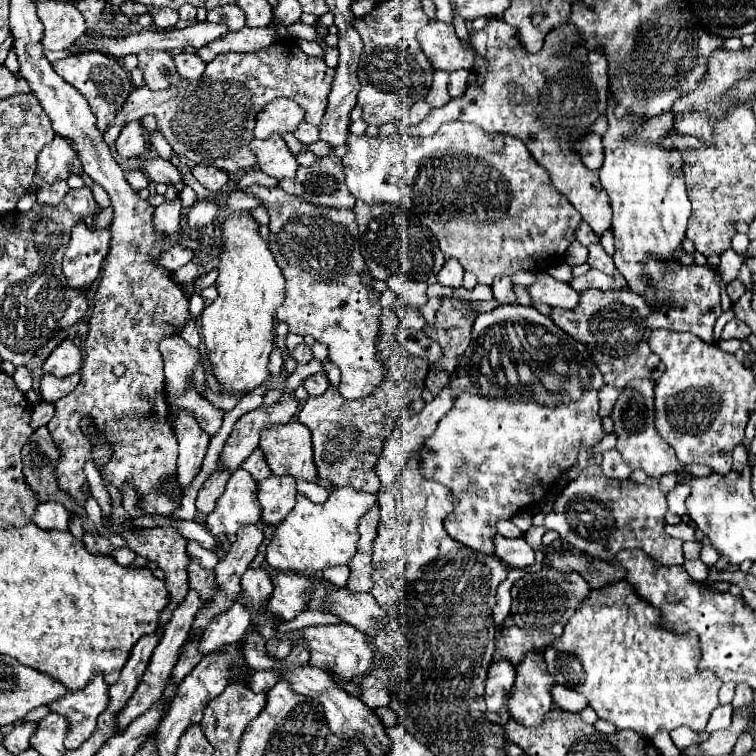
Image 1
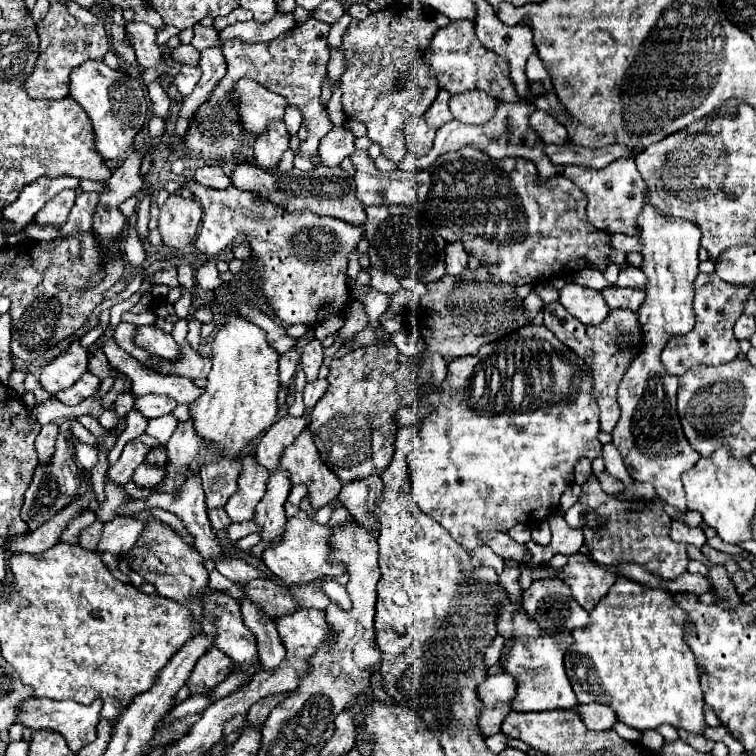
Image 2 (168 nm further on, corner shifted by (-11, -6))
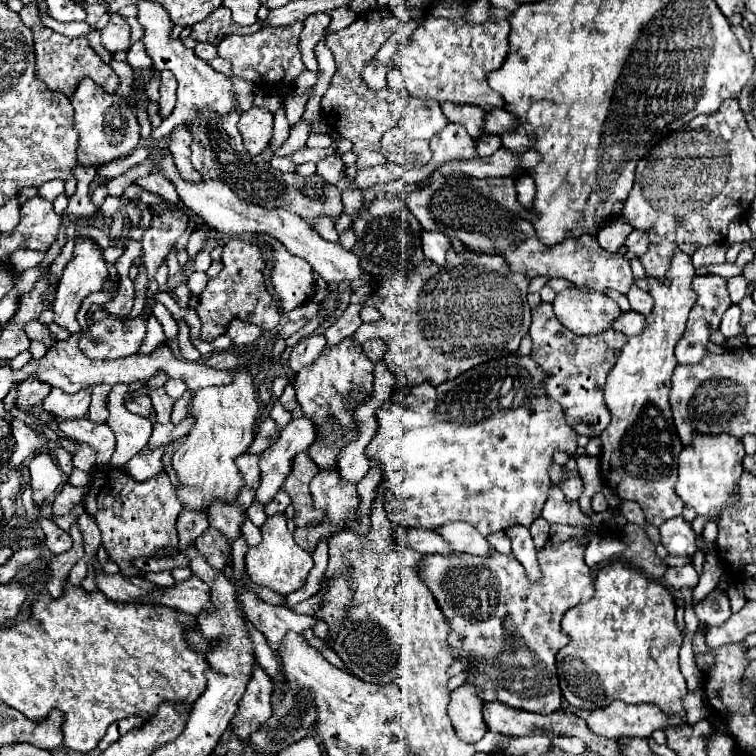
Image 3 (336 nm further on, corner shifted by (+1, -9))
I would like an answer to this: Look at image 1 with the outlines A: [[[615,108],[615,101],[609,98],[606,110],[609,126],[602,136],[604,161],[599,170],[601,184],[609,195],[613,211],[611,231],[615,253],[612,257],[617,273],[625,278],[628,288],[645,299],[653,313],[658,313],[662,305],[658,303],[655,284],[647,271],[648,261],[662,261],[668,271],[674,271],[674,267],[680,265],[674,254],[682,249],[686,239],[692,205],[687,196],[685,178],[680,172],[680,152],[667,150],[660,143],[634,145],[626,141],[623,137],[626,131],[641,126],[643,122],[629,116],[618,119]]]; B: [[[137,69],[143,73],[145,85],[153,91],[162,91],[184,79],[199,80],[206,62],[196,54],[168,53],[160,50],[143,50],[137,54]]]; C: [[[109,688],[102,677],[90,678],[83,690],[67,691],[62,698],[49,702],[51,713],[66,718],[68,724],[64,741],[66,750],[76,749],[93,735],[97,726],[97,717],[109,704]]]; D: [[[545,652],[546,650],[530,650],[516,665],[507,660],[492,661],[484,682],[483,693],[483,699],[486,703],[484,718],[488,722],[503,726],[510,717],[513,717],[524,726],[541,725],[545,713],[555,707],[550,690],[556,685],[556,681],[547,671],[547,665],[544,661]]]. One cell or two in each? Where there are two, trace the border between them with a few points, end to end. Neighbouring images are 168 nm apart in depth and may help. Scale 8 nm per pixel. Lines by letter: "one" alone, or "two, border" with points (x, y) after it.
A: one
B: two, border (173, 54), (172, 60), (176, 74), (182, 80)
C: one
D: two, border (516, 665), (514, 668), (514, 681), (507, 701), (507, 710), (510, 716)

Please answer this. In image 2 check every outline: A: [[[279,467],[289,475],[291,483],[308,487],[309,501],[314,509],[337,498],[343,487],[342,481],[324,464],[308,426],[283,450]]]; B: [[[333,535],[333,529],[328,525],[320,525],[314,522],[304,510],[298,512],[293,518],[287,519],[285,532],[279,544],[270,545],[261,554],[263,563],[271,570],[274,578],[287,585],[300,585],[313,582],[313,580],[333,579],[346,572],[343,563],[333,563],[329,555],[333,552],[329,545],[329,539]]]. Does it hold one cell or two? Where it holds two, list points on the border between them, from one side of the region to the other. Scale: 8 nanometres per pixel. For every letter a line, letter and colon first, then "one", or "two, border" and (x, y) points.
A: one
B: one

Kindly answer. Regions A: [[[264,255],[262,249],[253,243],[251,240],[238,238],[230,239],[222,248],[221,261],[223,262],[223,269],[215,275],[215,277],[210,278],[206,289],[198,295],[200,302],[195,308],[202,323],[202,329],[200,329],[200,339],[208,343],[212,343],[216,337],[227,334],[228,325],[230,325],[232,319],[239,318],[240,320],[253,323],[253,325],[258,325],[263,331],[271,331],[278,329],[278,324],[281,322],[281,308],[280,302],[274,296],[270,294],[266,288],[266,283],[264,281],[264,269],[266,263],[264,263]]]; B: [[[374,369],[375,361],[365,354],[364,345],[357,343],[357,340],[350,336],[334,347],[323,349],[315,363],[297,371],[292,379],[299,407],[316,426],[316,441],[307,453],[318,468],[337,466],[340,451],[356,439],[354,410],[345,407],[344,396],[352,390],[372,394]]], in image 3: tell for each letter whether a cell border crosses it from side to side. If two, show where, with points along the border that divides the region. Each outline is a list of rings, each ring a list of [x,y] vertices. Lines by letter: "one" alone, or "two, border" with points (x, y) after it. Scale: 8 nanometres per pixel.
A: one
B: one

